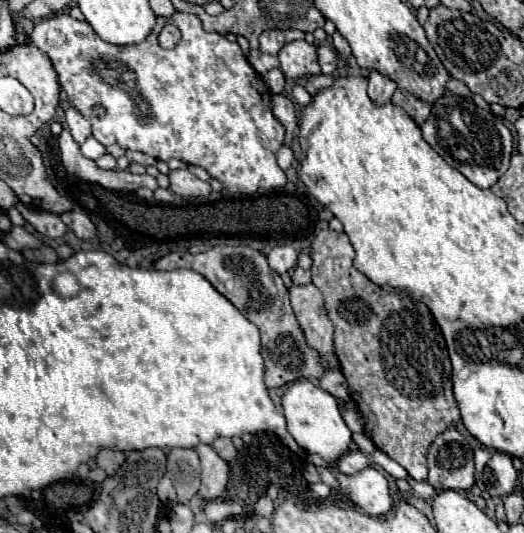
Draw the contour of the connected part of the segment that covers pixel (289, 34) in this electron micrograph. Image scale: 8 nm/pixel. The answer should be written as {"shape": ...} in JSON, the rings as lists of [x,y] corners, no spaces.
{"shape":[[[273,29],[273,31],[263,31],[261,37],[259,37],[259,43],[261,43],[261,51],[263,53],[277,55],[279,49],[285,43],[289,43],[289,41],[301,41],[301,39],[305,39],[303,31],[297,31],[297,29],[285,29],[285,31]]]}

